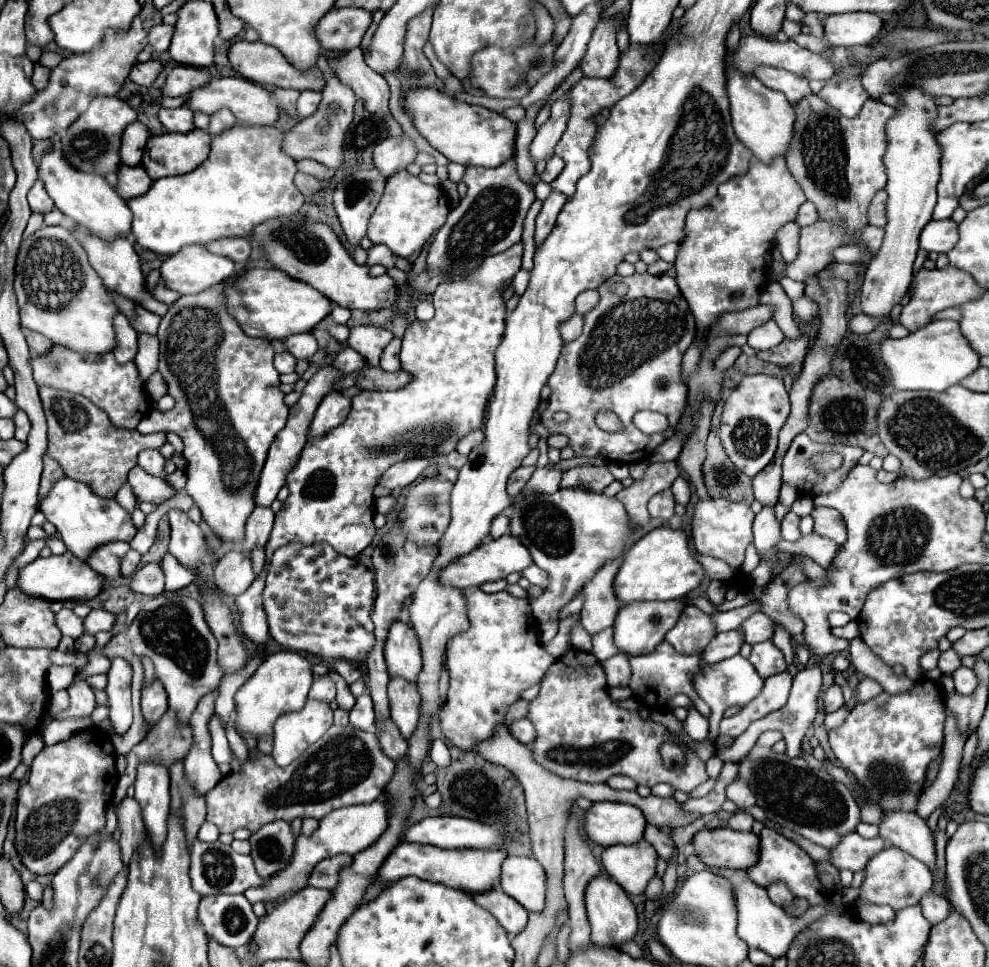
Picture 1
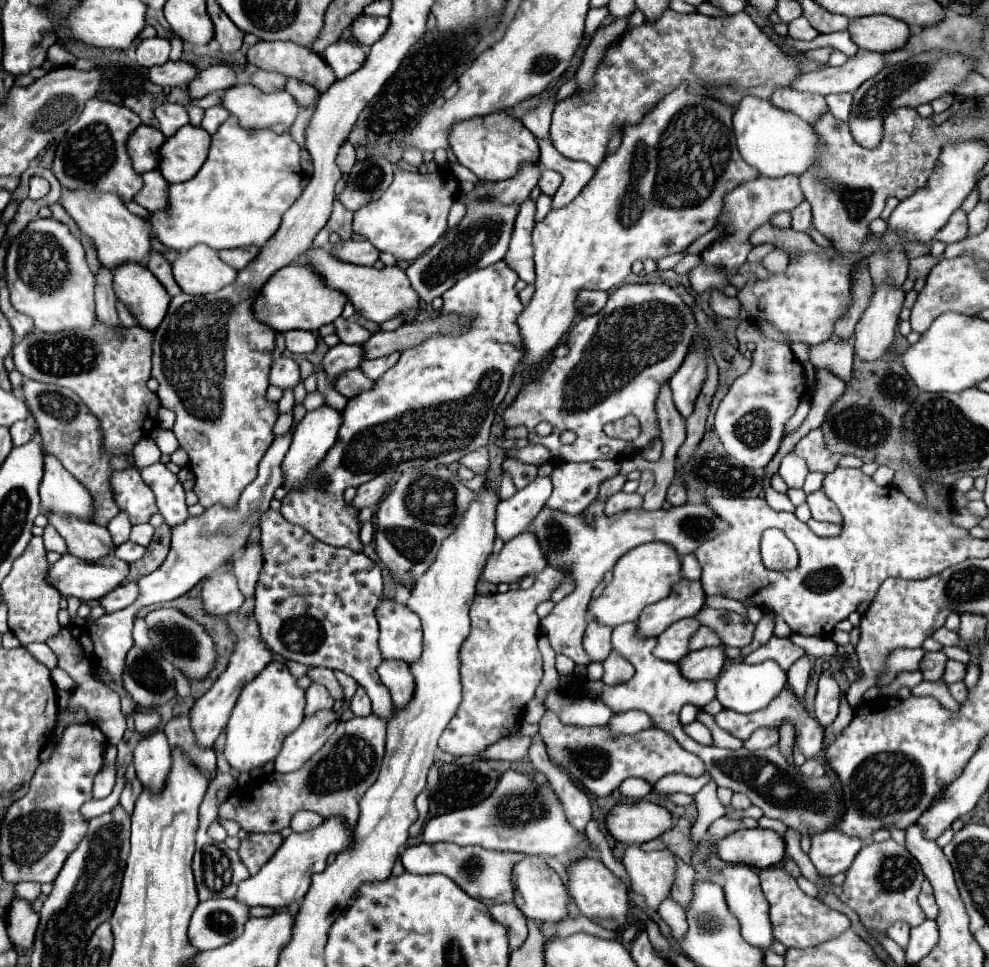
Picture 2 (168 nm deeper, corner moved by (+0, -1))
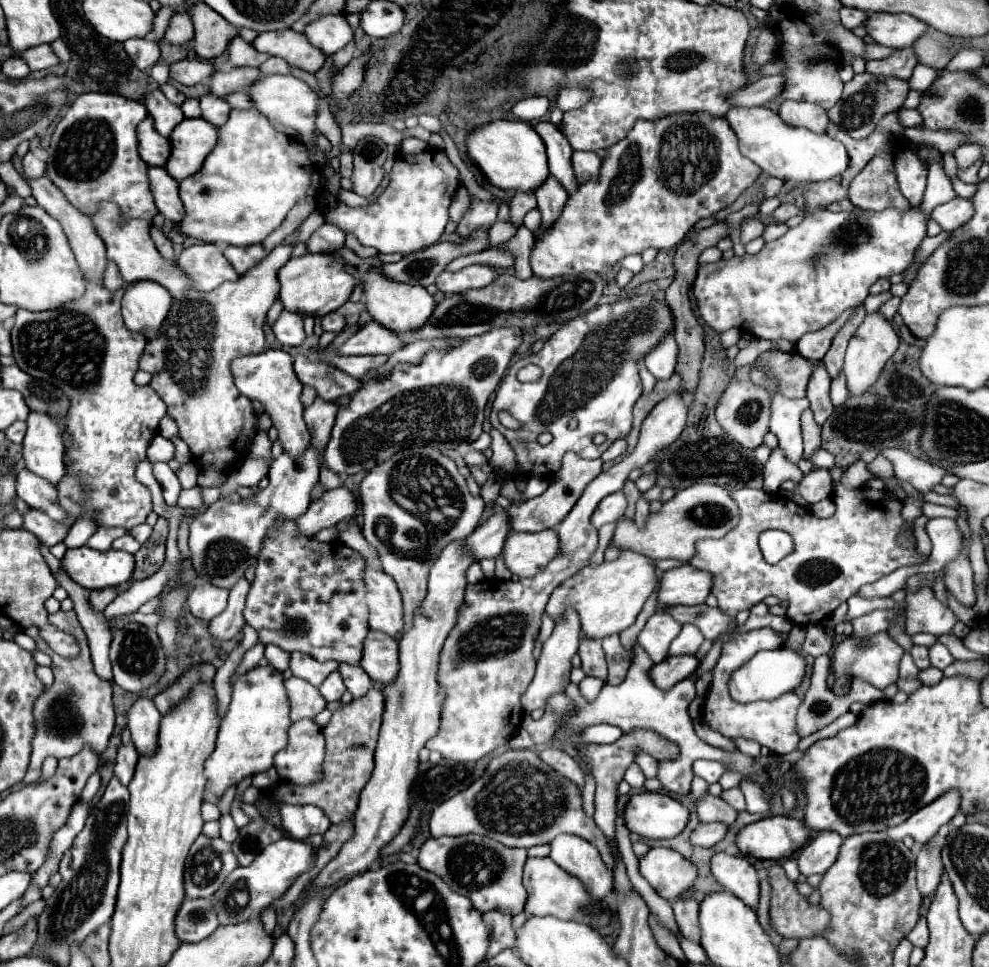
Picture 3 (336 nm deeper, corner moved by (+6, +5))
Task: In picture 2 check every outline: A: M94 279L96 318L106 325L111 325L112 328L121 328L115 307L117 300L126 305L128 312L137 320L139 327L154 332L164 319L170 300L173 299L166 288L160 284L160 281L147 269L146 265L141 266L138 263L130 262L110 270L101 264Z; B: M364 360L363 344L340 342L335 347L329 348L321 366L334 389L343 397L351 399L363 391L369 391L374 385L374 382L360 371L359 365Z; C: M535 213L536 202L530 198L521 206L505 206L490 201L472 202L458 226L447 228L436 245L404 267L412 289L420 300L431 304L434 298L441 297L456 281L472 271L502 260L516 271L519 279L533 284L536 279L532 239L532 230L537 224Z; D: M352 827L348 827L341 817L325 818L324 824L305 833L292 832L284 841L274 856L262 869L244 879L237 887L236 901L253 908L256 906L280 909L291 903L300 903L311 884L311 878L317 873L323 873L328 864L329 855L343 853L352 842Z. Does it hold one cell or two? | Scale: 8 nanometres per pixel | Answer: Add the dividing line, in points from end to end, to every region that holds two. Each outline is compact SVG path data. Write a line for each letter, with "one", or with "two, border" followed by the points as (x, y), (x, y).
A: two, border (112, 270), (112, 288), (117, 299)
B: two, border (358, 368), (348, 369), (341, 373), (333, 382)
C: two, border (519, 206), (513, 231), (503, 256), (504, 259)
D: one

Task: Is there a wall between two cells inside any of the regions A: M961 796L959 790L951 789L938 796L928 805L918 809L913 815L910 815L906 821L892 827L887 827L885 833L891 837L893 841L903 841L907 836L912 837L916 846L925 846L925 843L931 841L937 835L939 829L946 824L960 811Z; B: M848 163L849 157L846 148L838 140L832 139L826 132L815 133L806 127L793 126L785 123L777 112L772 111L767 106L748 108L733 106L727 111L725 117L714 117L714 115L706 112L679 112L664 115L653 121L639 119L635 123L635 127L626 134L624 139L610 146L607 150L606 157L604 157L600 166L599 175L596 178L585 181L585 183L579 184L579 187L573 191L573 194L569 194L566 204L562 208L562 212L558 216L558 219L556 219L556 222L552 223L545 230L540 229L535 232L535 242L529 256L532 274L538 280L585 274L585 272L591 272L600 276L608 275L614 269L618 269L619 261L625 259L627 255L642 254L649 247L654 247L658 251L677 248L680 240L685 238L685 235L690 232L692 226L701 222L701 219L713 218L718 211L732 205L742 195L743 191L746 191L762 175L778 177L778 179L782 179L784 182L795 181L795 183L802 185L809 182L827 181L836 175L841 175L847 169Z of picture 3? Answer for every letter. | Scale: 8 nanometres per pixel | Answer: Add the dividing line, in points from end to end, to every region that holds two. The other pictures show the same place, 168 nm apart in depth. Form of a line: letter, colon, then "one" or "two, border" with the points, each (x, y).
A: one
B: two, border (725, 117), (726, 122), (738, 141), (739, 151), (752, 161), (763, 174)

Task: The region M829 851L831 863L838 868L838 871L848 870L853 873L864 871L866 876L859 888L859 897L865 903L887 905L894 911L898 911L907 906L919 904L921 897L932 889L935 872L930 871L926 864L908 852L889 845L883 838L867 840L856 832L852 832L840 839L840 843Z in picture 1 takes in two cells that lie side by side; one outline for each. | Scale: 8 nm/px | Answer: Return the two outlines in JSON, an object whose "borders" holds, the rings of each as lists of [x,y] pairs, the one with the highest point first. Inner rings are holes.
{"borders":[[[[852,832],[840,839],[835,848],[830,849],[831,863],[838,871],[860,872],[865,870],[870,859],[888,845],[883,838],[866,839]]],[[[889,844],[869,860],[863,871],[866,876],[859,888],[859,897],[865,903],[891,906],[894,911],[919,904],[921,897],[932,889],[935,878],[935,872],[930,871],[926,864],[897,846]]]]}

